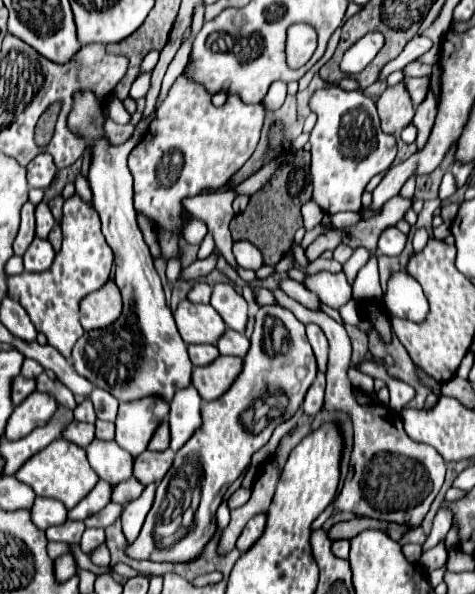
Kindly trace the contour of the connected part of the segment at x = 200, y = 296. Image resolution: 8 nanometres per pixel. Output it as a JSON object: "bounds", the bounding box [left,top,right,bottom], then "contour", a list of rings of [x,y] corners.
{"bounds":[188,281,212,303],"contour":[[[196,281],[194,287],[188,293],[188,299],[192,303],[208,303],[210,295],[212,295],[212,287],[208,283],[204,283],[204,281]]]}

